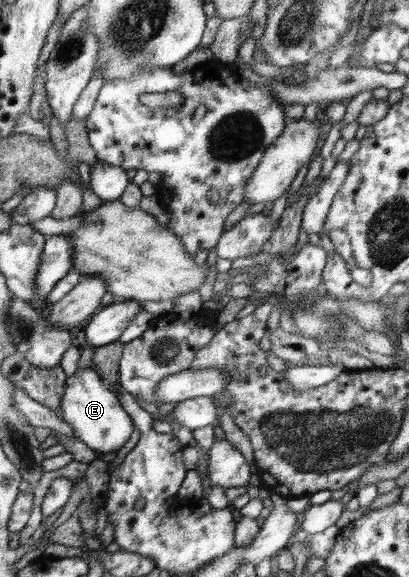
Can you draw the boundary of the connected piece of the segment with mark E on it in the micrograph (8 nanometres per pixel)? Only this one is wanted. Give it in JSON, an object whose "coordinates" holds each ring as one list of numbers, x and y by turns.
{"coordinates":[[77,368,74,375,65,378,60,410,61,417,73,426,73,436,96,452,98,458,108,452,122,454,135,440,132,433,134,423,120,404,119,395,102,380,94,368]]}

